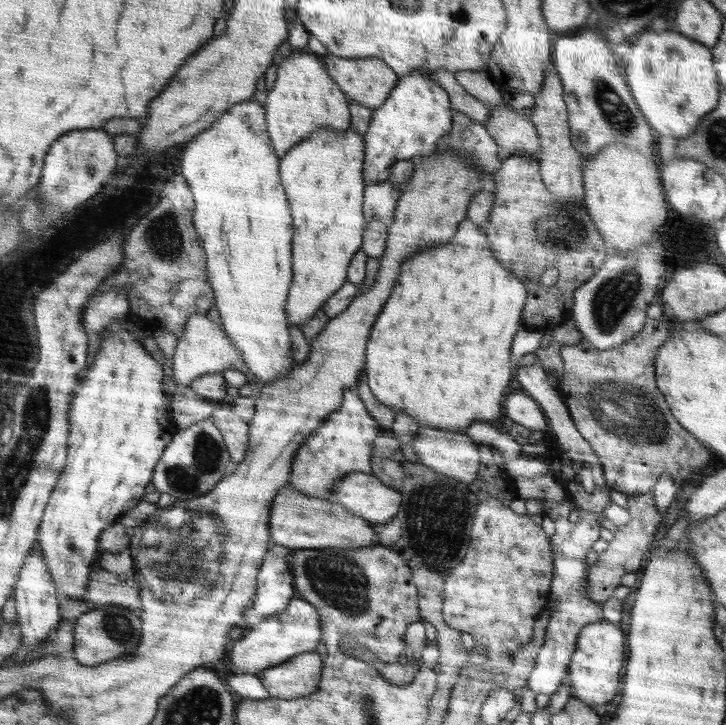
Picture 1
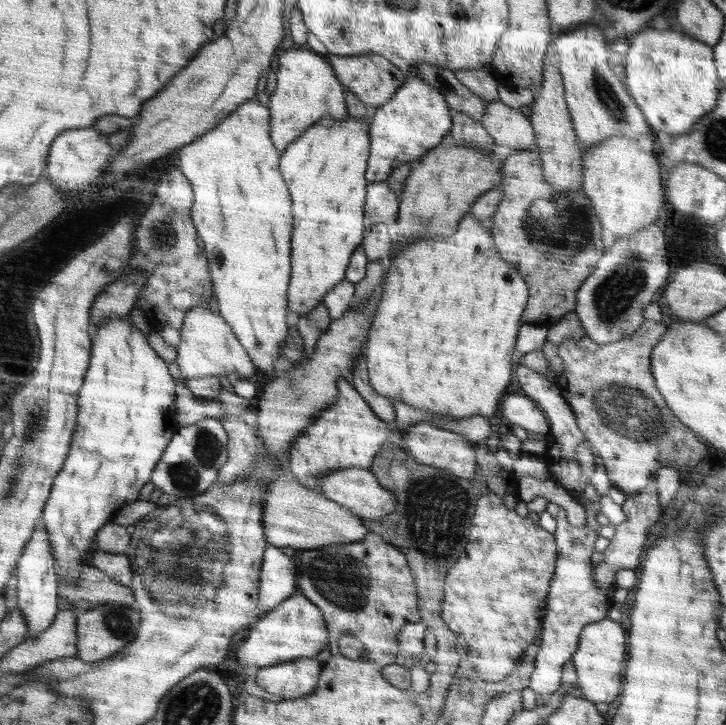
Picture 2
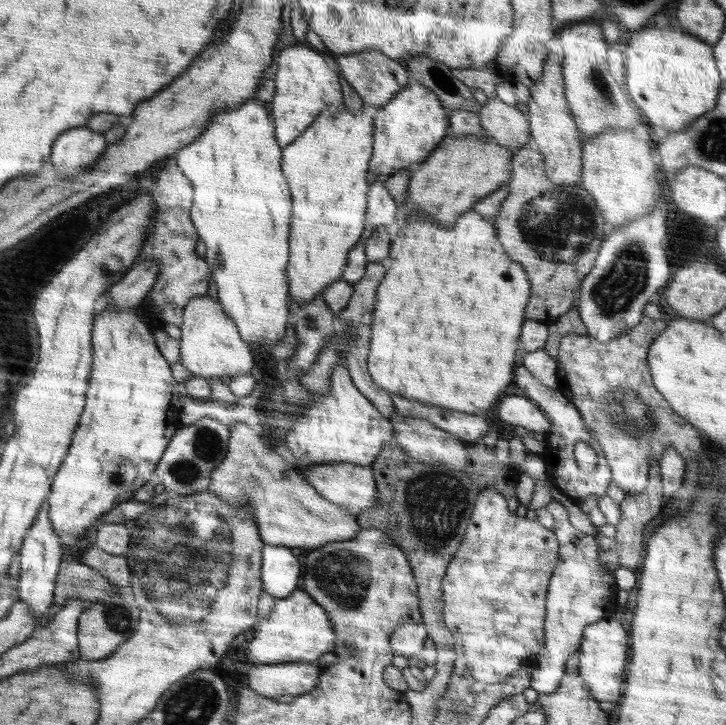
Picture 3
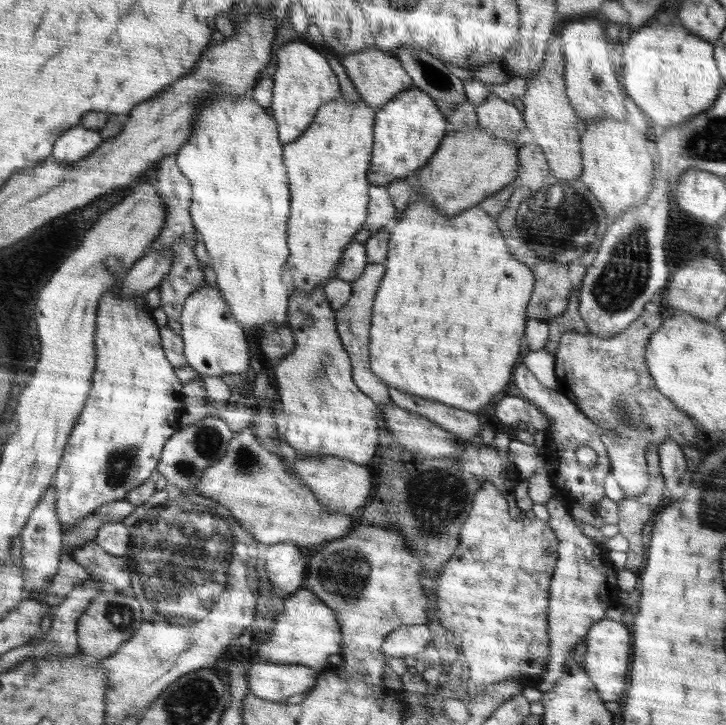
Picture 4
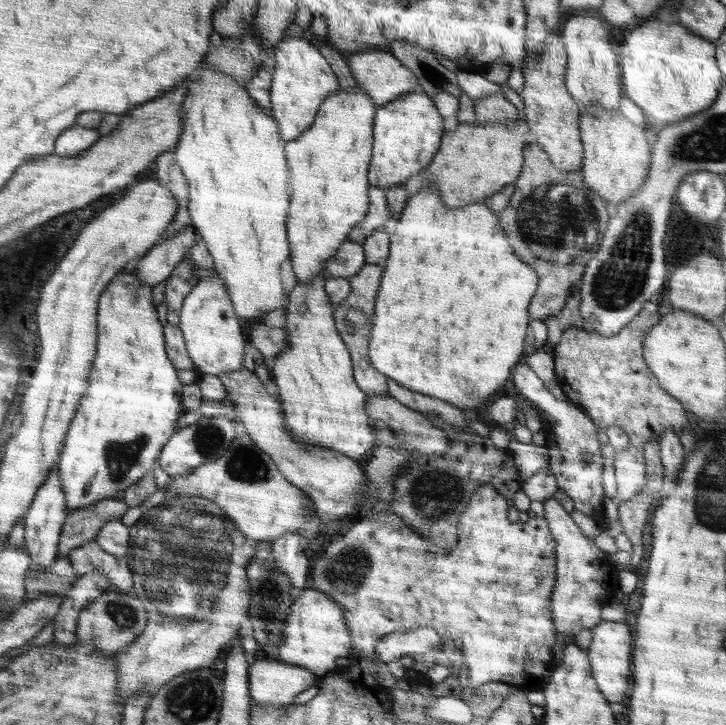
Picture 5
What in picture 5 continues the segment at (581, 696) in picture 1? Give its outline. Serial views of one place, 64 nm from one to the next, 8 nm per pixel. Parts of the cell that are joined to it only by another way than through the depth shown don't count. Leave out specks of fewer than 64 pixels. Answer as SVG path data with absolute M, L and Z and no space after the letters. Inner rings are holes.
M604 620L593 626L592 640L588 648L590 658L590 670L596 684L604 694L604 698L610 702L620 702L626 696L628 690L628 678L632 672L633 638L630 628L625 622L612 622Z

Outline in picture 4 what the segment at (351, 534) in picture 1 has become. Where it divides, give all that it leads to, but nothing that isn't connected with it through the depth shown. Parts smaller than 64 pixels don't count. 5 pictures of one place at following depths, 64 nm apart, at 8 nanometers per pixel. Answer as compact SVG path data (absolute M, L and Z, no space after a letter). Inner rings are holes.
M250 426L233 433L226 455L200 478L194 491L228 508L234 519L262 544L296 542L300 547L309 547L344 538L355 528L350 515L325 510L312 489L289 472L281 456L259 444Z

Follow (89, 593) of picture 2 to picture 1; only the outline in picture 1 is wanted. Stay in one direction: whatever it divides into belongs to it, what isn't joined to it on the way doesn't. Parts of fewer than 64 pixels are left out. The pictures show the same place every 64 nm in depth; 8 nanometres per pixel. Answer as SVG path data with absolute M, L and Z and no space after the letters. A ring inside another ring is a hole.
M103 569L96 570L90 578L86 592L82 598L89 606L95 608L106 605L122 605L130 610L139 613L141 586L139 578L125 578Z

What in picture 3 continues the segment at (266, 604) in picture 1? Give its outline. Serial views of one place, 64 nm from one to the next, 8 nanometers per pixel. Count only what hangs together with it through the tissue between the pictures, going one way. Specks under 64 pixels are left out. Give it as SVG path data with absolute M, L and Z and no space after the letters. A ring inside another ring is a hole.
M264 545L261 558L263 593L272 600L282 600L300 588L301 557L292 553L292 547Z

